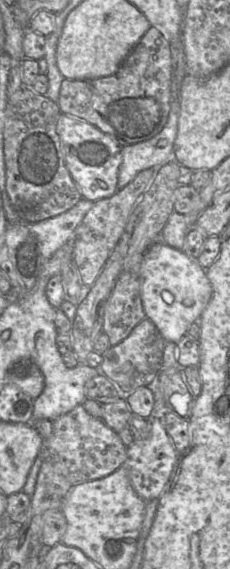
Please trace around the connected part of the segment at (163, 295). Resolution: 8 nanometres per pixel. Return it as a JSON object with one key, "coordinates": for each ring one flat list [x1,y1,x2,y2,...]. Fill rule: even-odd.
{"coordinates":[[156,241,144,253,140,266,140,291,145,315,165,341,178,343,189,326,199,319,207,307,212,286,204,269,183,251]]}

